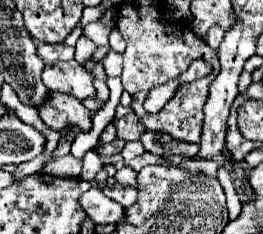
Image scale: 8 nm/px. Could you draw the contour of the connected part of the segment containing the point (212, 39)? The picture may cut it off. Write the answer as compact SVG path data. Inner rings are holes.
M213 25L205 35L205 41L207 44L217 50L223 41L225 31L220 26Z

